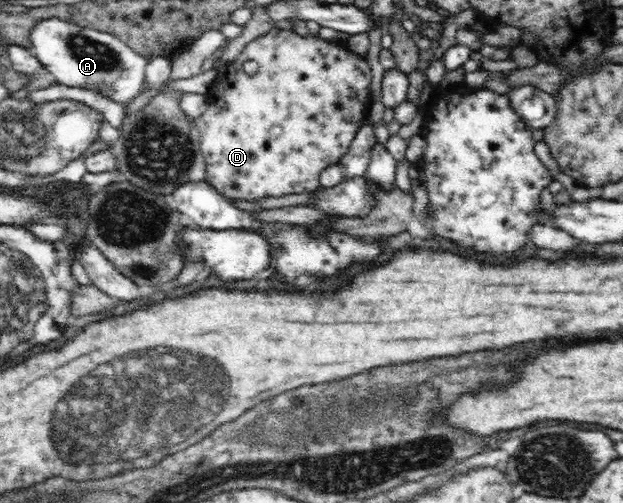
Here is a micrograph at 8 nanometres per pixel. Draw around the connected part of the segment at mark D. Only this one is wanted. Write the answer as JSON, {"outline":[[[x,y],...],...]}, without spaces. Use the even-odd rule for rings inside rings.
{"outline":[[[274,26],[265,35],[242,47],[234,59],[218,69],[206,95],[210,109],[192,119],[206,162],[205,181],[229,200],[255,202],[264,197],[314,192],[322,171],[338,164],[348,153],[370,101],[370,83],[371,73],[360,71],[360,57],[348,53],[342,43],[328,43],[318,35],[302,37],[286,27],[282,30]],[[251,59],[258,63],[258,70],[249,75],[242,69],[242,63]]]}

